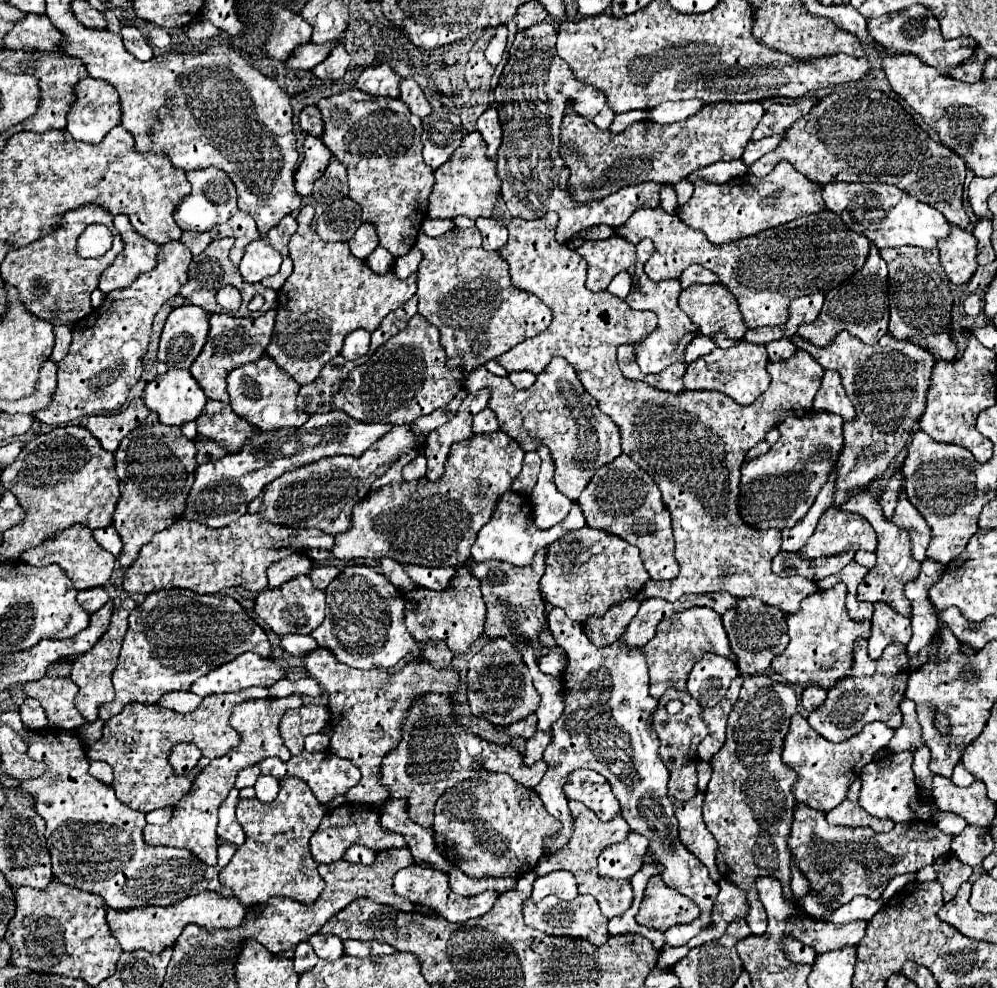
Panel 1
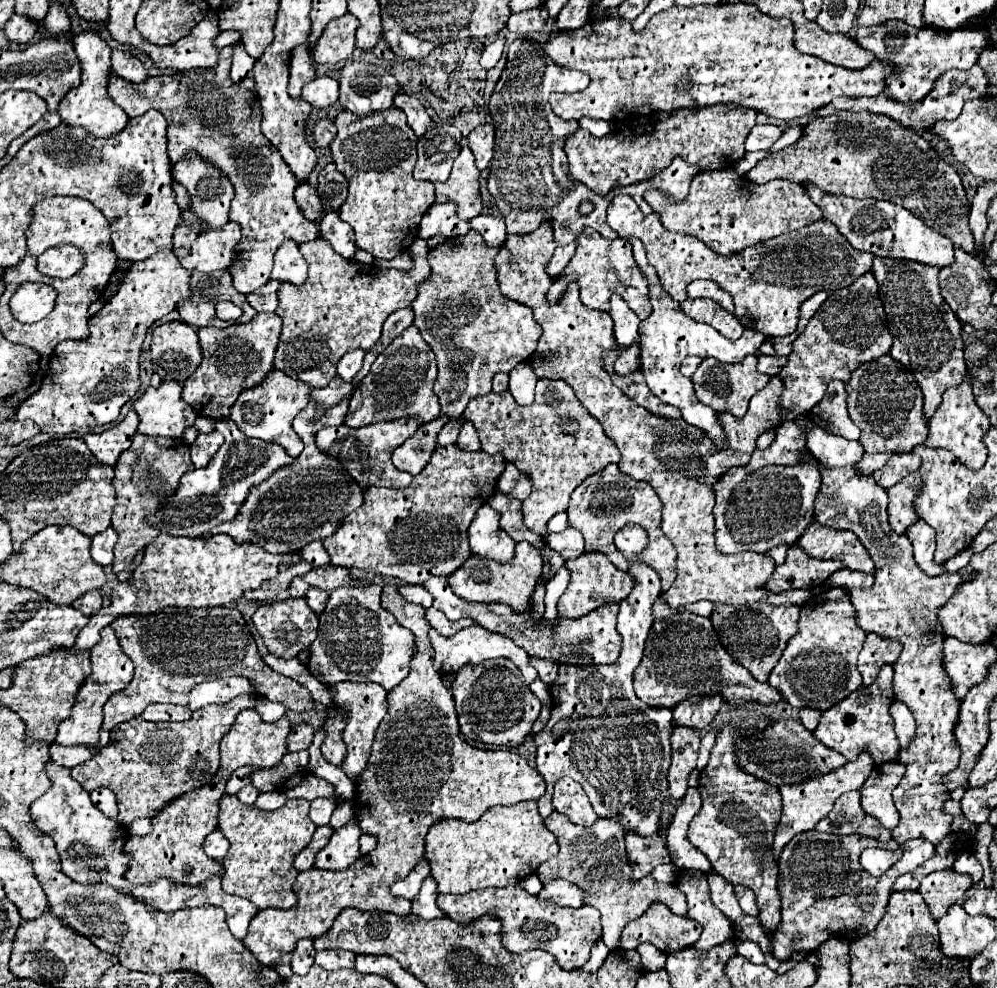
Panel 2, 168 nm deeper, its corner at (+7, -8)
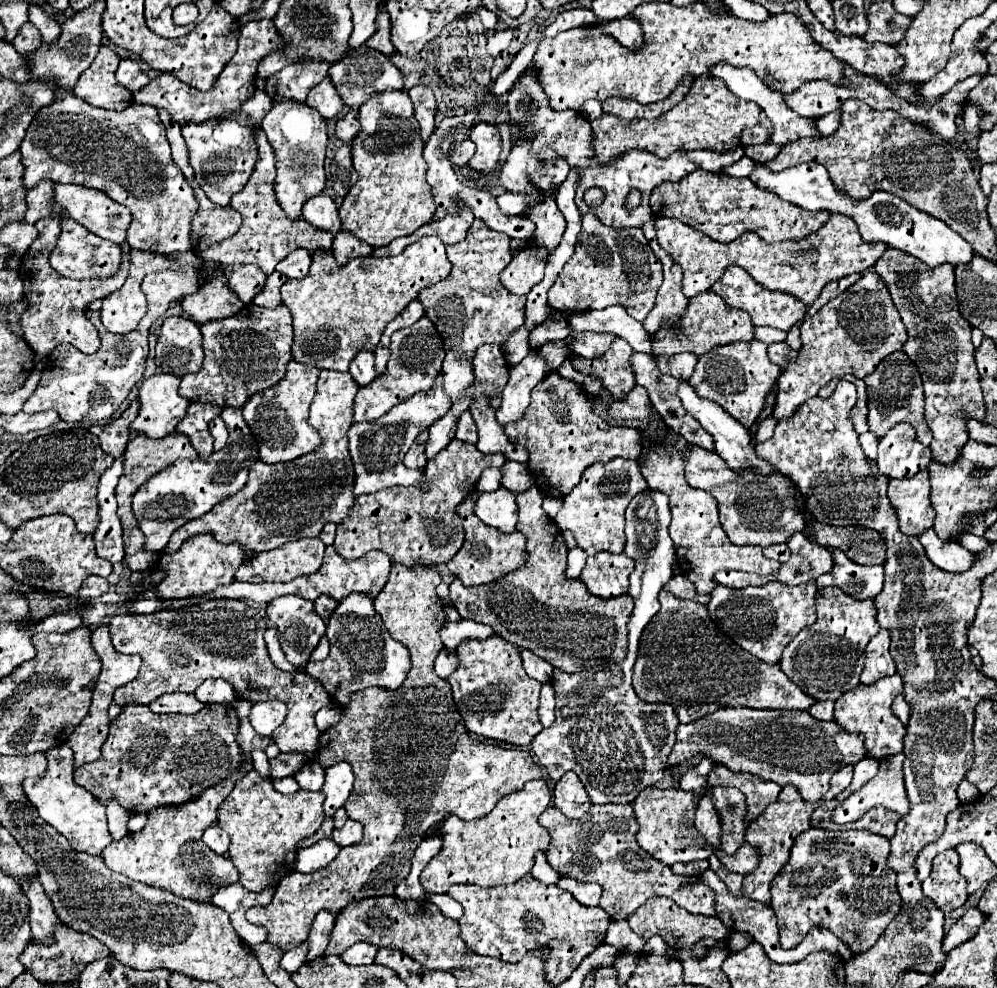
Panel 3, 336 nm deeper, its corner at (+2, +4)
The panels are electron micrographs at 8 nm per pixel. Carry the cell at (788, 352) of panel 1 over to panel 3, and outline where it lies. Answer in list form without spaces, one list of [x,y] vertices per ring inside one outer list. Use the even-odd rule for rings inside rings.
[[[774,343],[774,345],[768,347],[768,357],[780,369],[786,369],[798,357],[798,353],[794,349],[790,349],[786,343]]]

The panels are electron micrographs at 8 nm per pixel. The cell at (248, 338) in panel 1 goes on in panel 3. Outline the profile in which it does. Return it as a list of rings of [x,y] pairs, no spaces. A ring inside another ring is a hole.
[[[254,303],[240,309],[234,317],[216,319],[200,325],[204,345],[204,365],[198,373],[182,377],[180,393],[190,401],[212,403],[218,407],[242,407],[258,389],[266,389],[278,381],[286,369],[292,345],[292,315],[286,305],[274,309]]]

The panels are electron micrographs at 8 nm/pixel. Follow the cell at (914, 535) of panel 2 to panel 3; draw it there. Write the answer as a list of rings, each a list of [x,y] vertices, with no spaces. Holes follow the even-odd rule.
[[[926,529],[926,533],[922,533],[918,539],[924,545],[928,559],[948,573],[962,573],[974,561],[970,551],[960,547],[956,541],[942,541],[934,529]]]

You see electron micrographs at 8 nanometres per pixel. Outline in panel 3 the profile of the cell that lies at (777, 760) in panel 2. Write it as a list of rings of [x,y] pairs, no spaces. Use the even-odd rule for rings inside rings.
[[[720,707],[716,713],[710,713],[698,721],[692,721],[686,725],[680,723],[676,735],[678,735],[678,739],[670,753],[670,765],[680,765],[686,759],[692,759],[694,755],[702,753],[716,763],[724,763],[732,771],[752,773],[766,781],[774,781],[782,787],[794,785],[794,787],[798,787],[800,795],[806,801],[818,801],[828,791],[828,781],[834,771],[838,771],[844,765],[854,765],[866,755],[862,737],[858,737],[858,733],[842,733],[842,729],[838,729],[838,725],[834,725],[834,721],[830,721],[830,723],[818,721],[818,719],[810,717],[808,711],[798,711],[798,709],[780,711],[780,709]]]

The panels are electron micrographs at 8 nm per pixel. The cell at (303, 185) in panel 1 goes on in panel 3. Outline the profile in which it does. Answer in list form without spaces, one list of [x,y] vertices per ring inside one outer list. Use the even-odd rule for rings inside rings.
[[[316,195],[316,197],[308,197],[304,207],[302,207],[302,215],[304,219],[314,225],[314,227],[324,227],[330,233],[336,235],[338,227],[340,227],[340,217],[338,217],[338,207],[334,203],[332,197],[328,195]]]

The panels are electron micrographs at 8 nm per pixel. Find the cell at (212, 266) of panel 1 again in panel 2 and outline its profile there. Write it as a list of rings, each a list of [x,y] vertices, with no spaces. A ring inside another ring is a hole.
[[[227,269],[213,271],[213,273],[193,271],[191,289],[193,289],[193,297],[189,301],[179,303],[177,311],[181,315],[181,321],[189,323],[195,329],[209,327],[209,325],[213,327],[229,325],[215,317],[215,305],[219,301],[233,301],[237,307],[241,307],[243,309],[243,317],[239,319],[241,323],[249,323],[257,315],[257,311],[253,311],[253,307],[247,303],[245,295],[233,287]]]

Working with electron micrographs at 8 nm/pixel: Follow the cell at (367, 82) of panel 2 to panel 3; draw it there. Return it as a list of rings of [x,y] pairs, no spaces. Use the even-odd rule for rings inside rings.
[[[356,49],[356,51],[350,51],[342,57],[342,61],[334,63],[328,71],[330,79],[334,81],[334,87],[338,89],[338,95],[342,97],[342,101],[356,109],[366,101],[370,99],[372,95],[380,93],[380,91],[386,91],[386,89],[402,89],[402,73],[400,69],[382,53],[374,51],[374,49]]]

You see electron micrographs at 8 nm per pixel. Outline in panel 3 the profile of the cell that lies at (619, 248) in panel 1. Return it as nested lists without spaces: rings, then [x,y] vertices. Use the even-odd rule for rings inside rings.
[[[582,215],[582,231],[576,251],[548,291],[548,305],[562,311],[590,311],[610,305],[626,305],[636,321],[644,321],[654,309],[656,291],[662,285],[662,265],[652,253],[642,229],[610,229],[596,215]]]

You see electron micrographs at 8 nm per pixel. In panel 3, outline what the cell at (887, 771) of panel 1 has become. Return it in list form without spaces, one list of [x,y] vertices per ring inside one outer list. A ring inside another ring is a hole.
[[[904,753],[880,759],[880,771],[876,773],[876,777],[872,777],[860,791],[842,801],[834,809],[832,821],[856,821],[862,817],[862,813],[866,813],[866,809],[872,807],[886,807],[890,811],[906,815],[910,811],[910,805],[902,781],[902,761]]]

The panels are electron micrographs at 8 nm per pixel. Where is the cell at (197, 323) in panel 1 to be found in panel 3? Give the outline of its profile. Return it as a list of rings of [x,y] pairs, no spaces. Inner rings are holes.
[[[168,317],[162,323],[162,331],[156,341],[154,363],[164,373],[184,377],[186,373],[198,373],[202,359],[204,351],[200,325],[188,317]]]

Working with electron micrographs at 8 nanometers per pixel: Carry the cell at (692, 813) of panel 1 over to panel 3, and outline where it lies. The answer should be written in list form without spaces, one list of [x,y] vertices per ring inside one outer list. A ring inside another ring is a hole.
[[[694,769],[686,771],[686,773],[684,773],[684,777],[680,779],[680,787],[682,787],[684,791],[692,791],[692,793],[696,795],[696,799],[704,793],[704,785],[706,785],[706,777],[696,775],[696,771],[694,771]]]

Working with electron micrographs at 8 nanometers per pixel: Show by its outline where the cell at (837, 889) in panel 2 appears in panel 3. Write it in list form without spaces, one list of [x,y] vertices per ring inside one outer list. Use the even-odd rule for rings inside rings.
[[[810,827],[808,831],[800,833],[792,845],[788,863],[772,881],[770,907],[778,917],[780,945],[784,949],[796,947],[806,937],[806,933],[810,933],[810,929],[822,927],[832,931],[838,939],[846,941],[850,949],[854,949],[854,953],[870,949],[900,909],[900,897],[896,891],[896,871],[886,865],[888,853],[890,839],[870,831],[828,831],[820,827]]]

